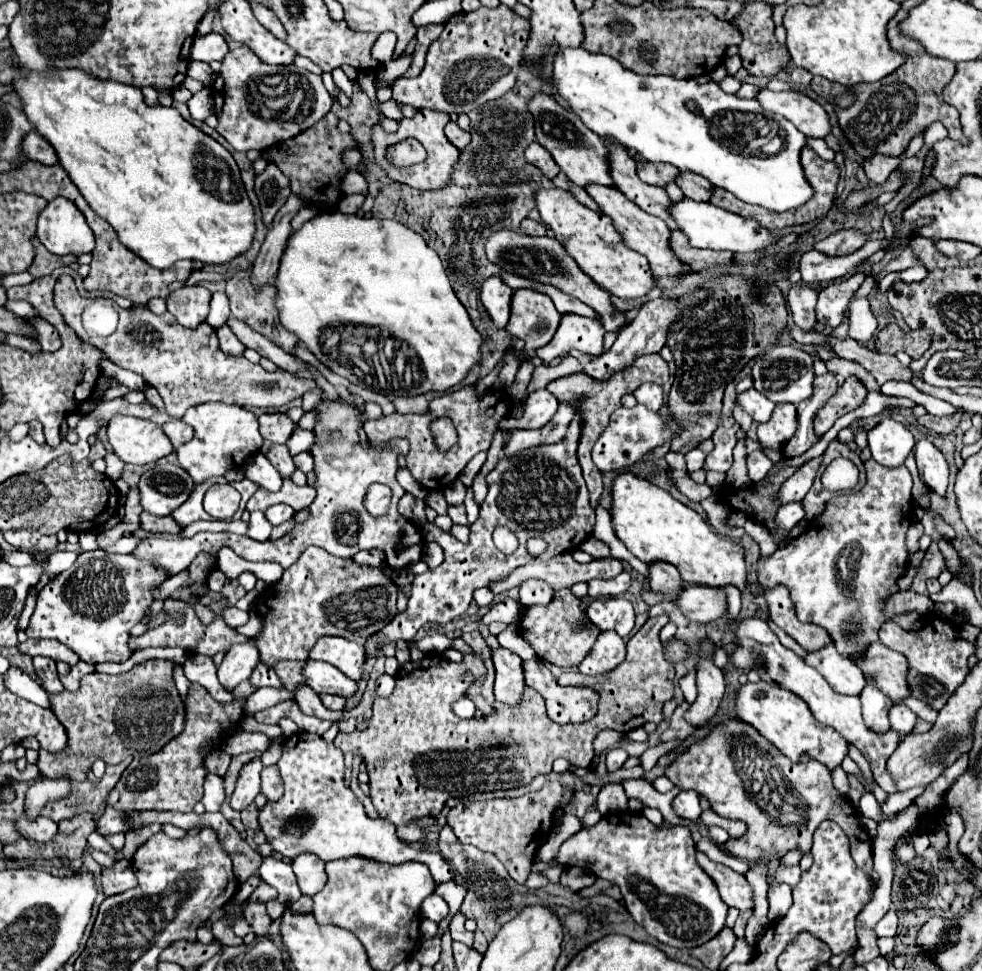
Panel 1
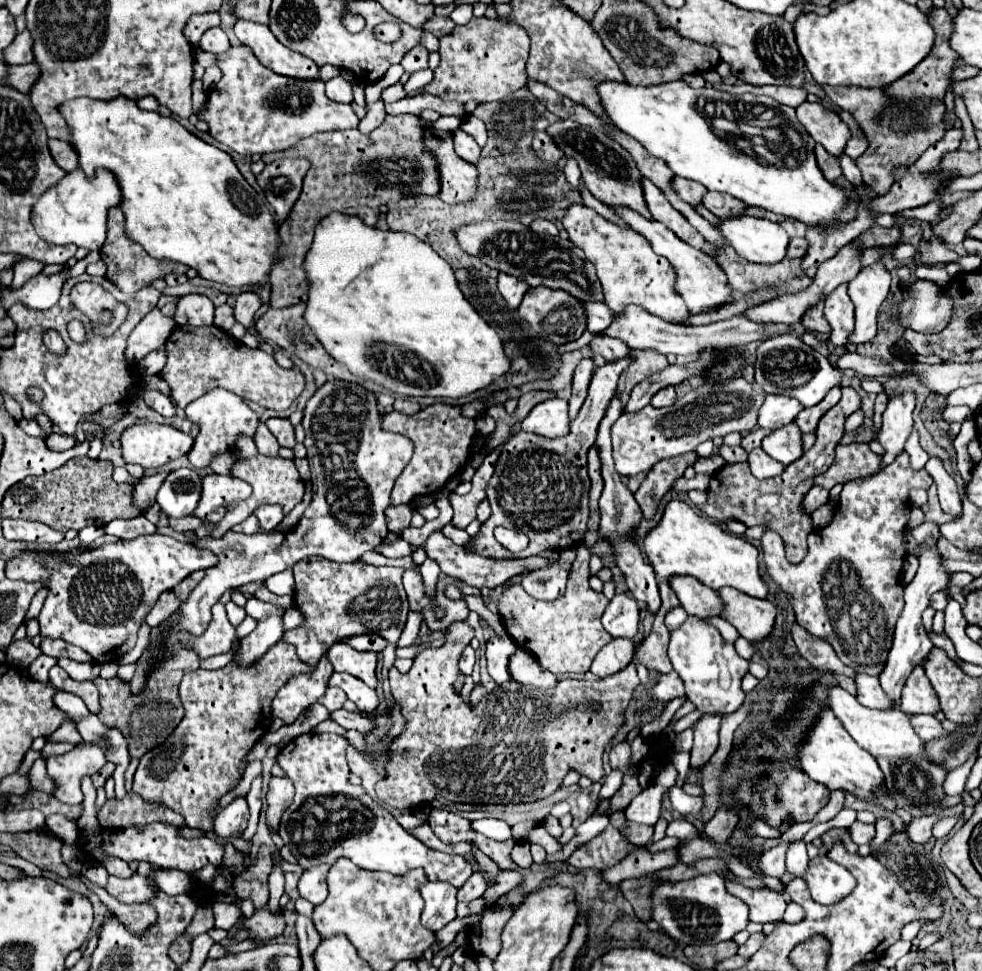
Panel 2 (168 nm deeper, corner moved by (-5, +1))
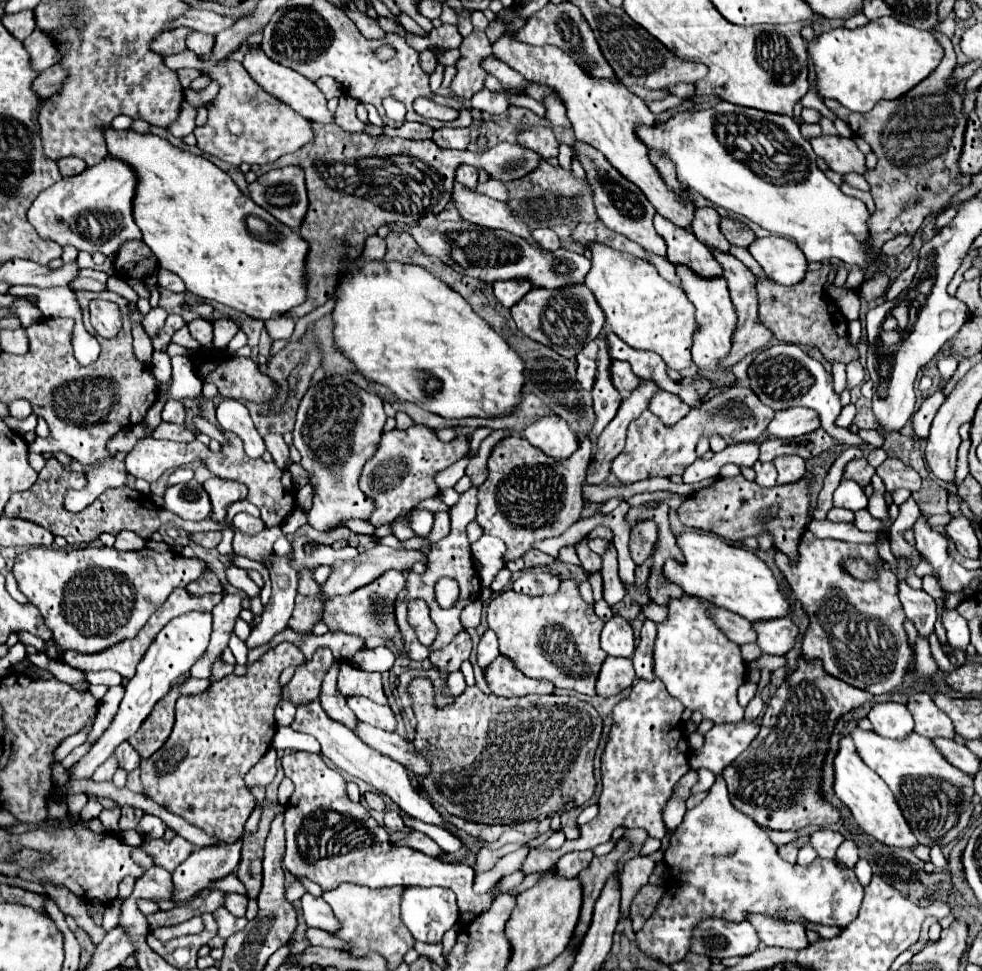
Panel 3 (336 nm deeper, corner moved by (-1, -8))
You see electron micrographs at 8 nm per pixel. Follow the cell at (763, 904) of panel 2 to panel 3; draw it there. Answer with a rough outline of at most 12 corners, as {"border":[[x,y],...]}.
{"border":[[761,914],[749,922],[765,946],[803,950],[803,926],[783,924]]}

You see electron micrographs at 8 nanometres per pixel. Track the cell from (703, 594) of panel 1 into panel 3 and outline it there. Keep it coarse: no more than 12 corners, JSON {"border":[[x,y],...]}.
{"border":[[789,618],[755,622],[763,654],[787,654],[799,636]]}

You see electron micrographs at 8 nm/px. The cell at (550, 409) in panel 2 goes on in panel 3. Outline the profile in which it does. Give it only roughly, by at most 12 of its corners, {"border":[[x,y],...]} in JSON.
{"border":[[545,416],[523,430],[543,454],[569,458],[577,436],[557,416]]}

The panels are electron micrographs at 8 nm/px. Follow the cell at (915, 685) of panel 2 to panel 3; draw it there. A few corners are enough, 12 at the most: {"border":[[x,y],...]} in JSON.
{"border":[[929,694],[907,704],[915,732],[925,738],[955,738],[953,722]]}

